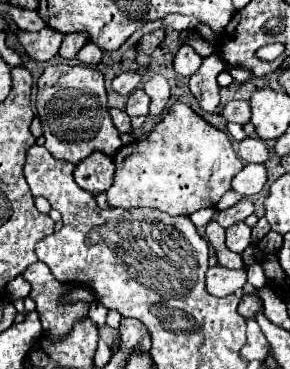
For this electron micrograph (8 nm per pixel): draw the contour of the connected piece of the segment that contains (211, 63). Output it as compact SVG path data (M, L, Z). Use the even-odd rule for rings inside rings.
M210 55L204 59L202 67L190 77L190 91L198 99L204 111L214 111L220 103L220 97L218 97L220 87L216 83L216 77L224 69L226 69L224 61L220 61L220 57Z

